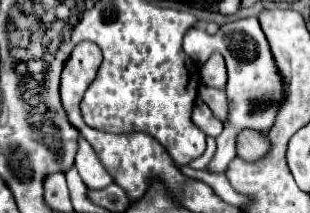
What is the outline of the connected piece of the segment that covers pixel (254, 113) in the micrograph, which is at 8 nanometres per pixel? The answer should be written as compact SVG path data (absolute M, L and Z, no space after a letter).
M257 18L229 22L221 26L215 36L209 36L203 28L191 28L183 38L183 50L193 60L207 60L213 52L221 52L225 58L227 72L229 72L229 82L225 88L229 98L229 122L224 124L223 132L215 138L217 152L211 158L211 164L207 164L205 168L207 172L213 172L213 174L225 174L229 162L236 157L237 134L243 128L269 130L273 126L275 116L279 112L279 104L283 102L283 96L285 96L283 78L275 68L271 48L267 44L267 38L263 36L263 30Z

